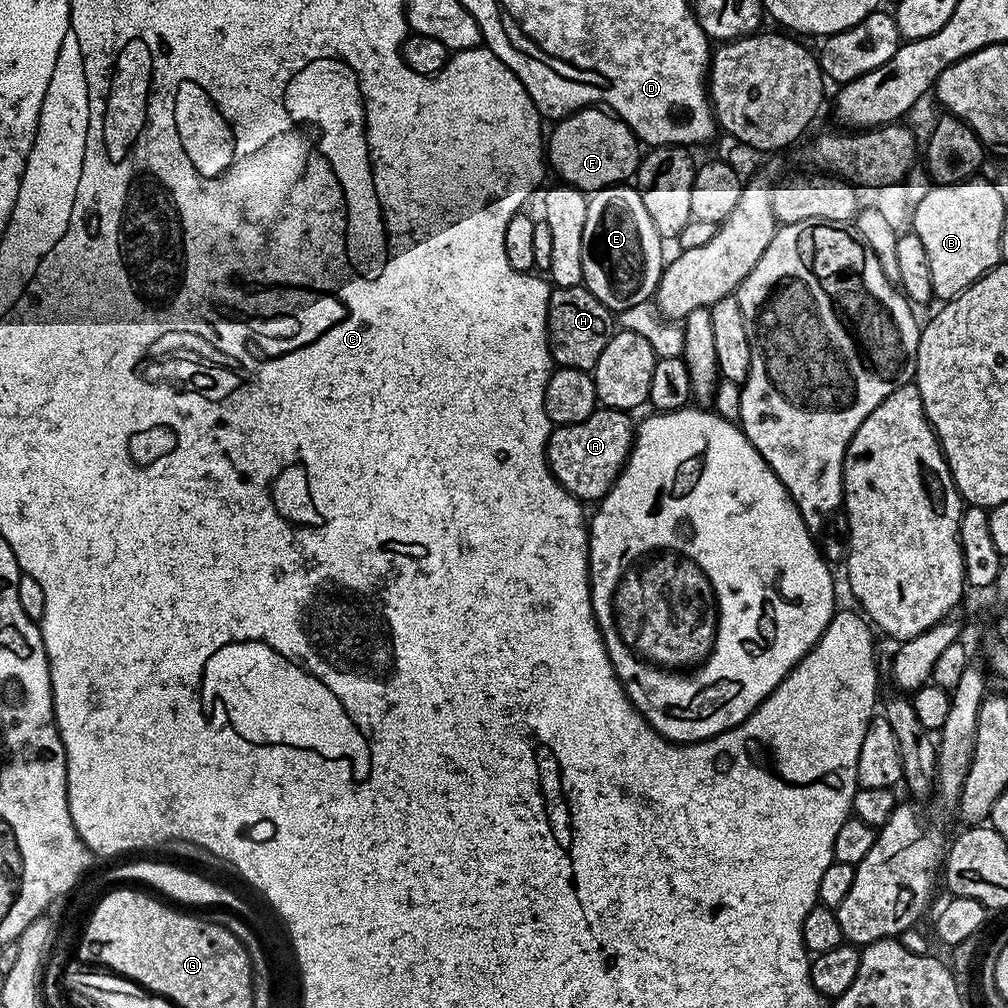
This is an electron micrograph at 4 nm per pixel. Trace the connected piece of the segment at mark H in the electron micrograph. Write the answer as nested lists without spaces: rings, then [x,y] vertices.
[[[553,287],[548,303],[548,349],[553,365],[591,372],[614,334],[614,313],[589,288]]]

